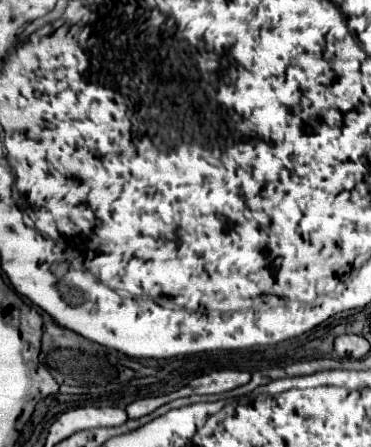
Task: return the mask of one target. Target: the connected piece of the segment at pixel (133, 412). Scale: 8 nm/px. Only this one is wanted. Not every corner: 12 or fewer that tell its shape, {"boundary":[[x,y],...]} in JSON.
{"boundary":[[191,386],[167,394],[137,399],[127,410],[129,418],[151,414],[167,402],[191,396]]}

